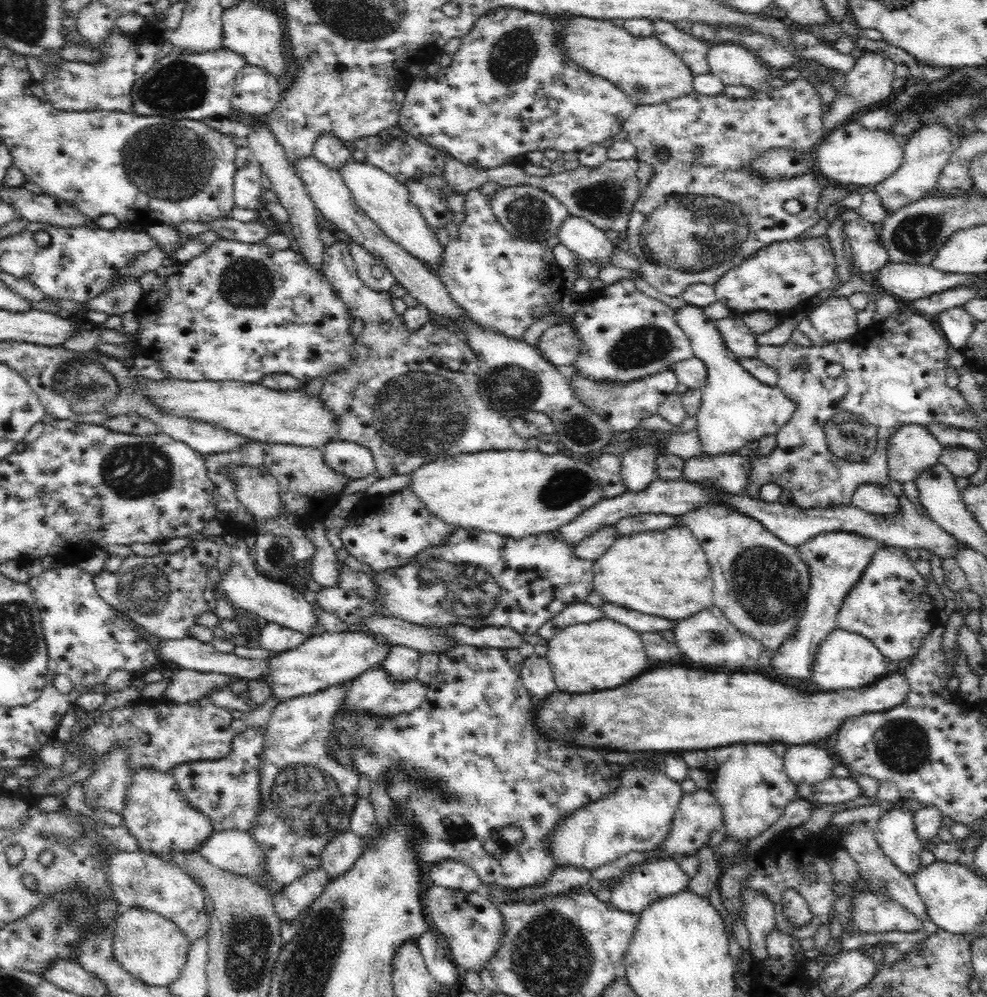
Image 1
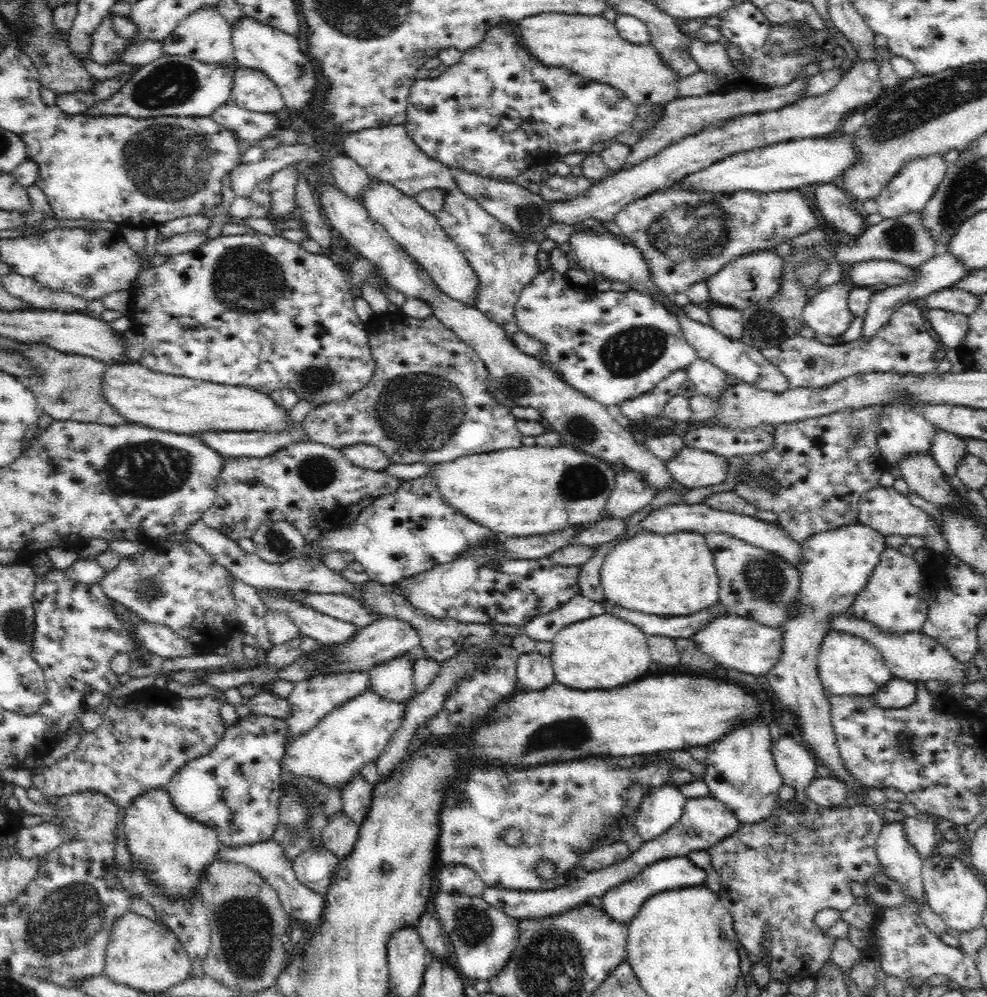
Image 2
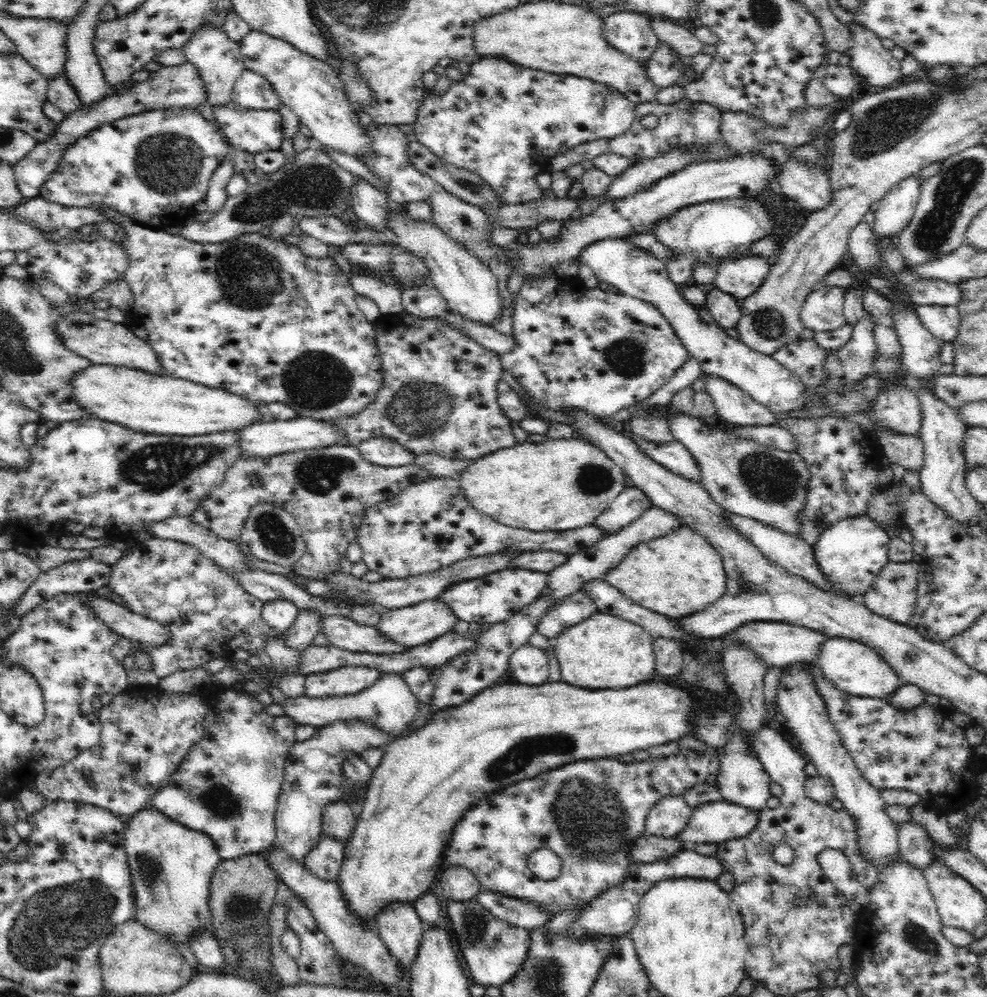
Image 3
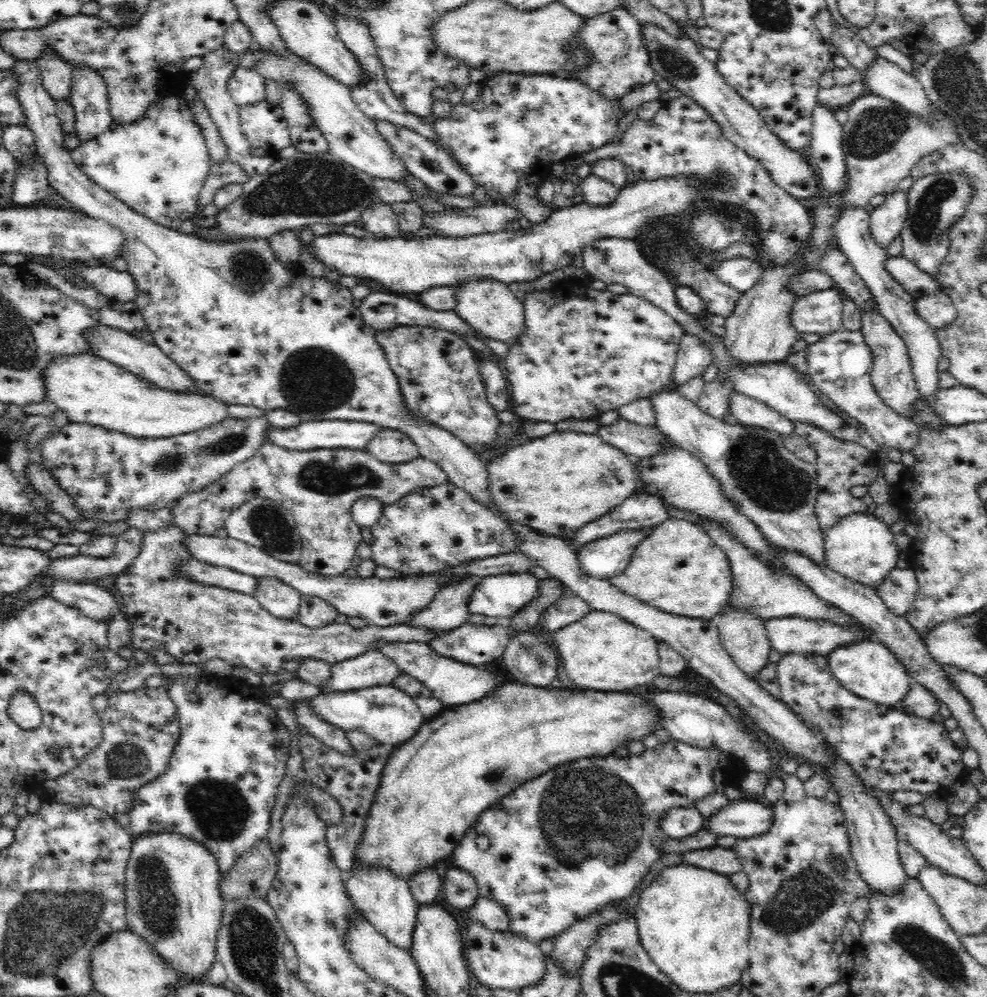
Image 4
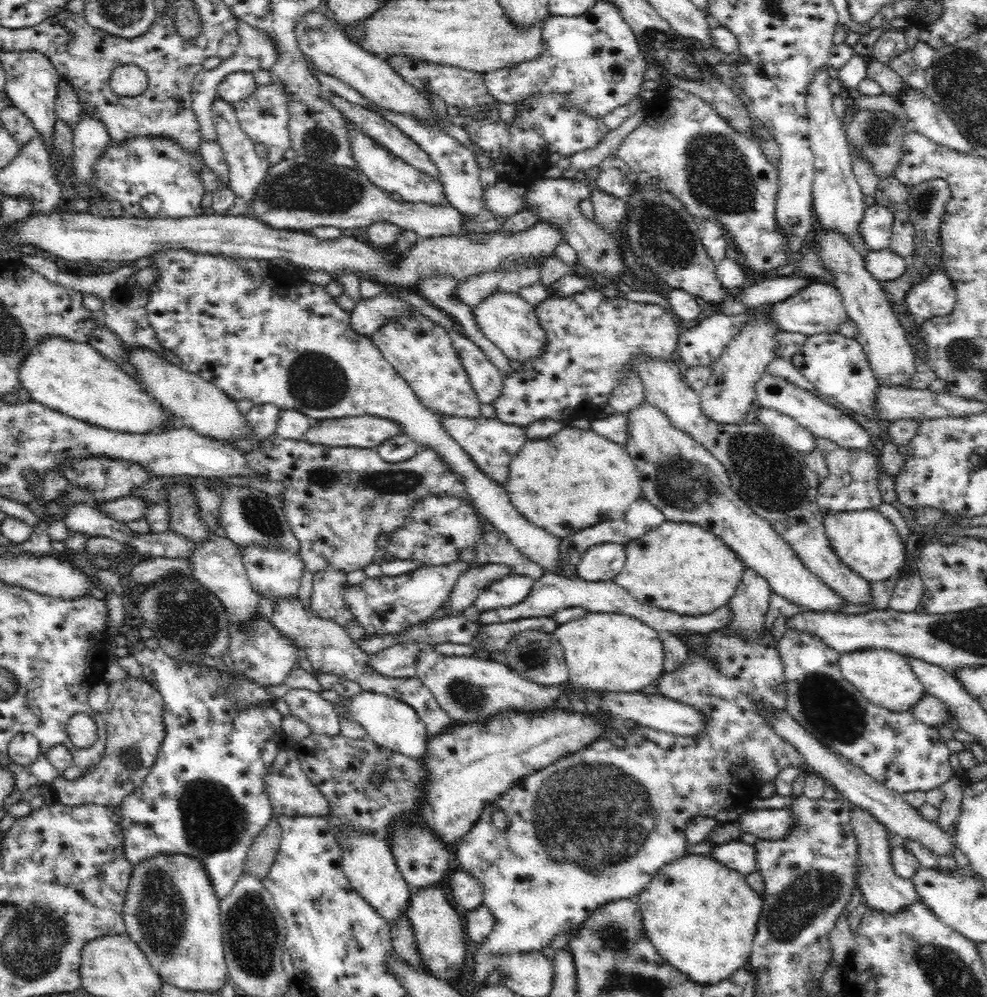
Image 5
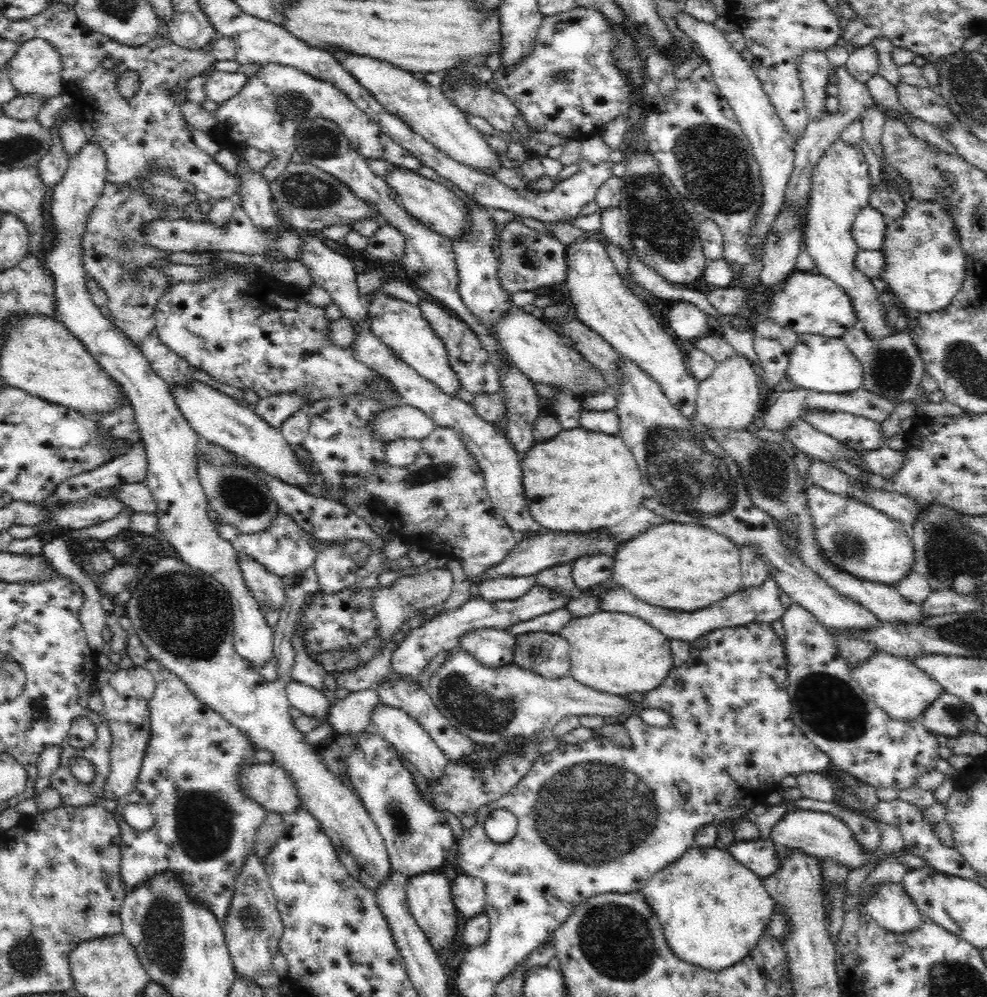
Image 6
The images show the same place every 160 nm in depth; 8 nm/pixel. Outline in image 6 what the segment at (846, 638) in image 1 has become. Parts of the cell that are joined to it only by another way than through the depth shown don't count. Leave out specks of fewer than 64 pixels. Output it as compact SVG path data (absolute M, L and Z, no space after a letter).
M884 651L872 652L864 662L850 668L852 678L858 686L873 698L880 708L894 720L913 721L918 719L928 704L940 696L943 688L927 672L920 670L912 661L895 657Z

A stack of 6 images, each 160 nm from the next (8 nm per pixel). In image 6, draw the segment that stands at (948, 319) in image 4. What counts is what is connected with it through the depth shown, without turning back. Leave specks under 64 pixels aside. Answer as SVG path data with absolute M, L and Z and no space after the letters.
M918 203L914 206L907 206L907 209L904 215L896 221L886 218L886 234L884 237L884 244L881 248L881 251L884 253L886 259L886 272L882 274L881 278L884 282L886 282L887 287L897 299L910 311L919 313L931 313L938 312L943 308L946 308L954 297L960 292L961 286L964 282L964 253L962 253L962 247L960 247L960 241L958 241L958 231L956 231L956 227L954 227L954 223L952 223L952 217L948 215L948 213L942 211L940 209L940 205L938 203Z

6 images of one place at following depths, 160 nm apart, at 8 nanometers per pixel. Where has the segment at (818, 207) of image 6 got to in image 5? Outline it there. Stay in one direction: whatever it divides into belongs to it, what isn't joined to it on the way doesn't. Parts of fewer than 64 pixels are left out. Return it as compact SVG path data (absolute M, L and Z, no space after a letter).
M828 229L817 230L820 260L826 269L832 271L833 284L843 296L847 315L857 324L856 339L863 346L878 386L910 388L910 381L916 374L914 349L908 342L906 329L893 311L880 281L866 271L865 260L844 235Z

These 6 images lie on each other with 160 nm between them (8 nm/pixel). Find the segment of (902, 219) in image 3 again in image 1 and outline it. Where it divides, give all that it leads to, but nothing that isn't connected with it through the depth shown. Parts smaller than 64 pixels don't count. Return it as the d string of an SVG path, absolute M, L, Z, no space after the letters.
M940 121L925 123L909 135L909 140L903 146L904 160L900 168L886 180L873 185L874 191L878 193L882 206L888 215L902 208L902 206L906 206L908 202L928 197L930 192L933 192L932 188L936 186L941 168L948 164L953 153L954 146L950 142L952 142L954 135Z

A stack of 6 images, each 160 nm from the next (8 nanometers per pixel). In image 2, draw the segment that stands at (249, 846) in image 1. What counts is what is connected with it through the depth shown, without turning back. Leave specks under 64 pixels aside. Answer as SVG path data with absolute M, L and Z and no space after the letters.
M258 841L244 846L220 846L215 858L226 863L246 865L276 891L280 905L290 916L313 926L320 924L320 908L324 908L324 895L308 891L308 888L298 883L292 871L292 863L286 859L282 847L276 841Z

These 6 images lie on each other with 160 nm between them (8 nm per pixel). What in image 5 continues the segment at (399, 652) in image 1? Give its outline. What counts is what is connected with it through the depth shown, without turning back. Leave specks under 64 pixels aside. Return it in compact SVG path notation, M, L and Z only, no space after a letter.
M361 690L360 694L344 699L340 697L340 702L334 703L334 709L339 717L364 727L367 737L372 739L378 747L404 754L417 761L424 756L428 738L427 727L409 704L379 692Z

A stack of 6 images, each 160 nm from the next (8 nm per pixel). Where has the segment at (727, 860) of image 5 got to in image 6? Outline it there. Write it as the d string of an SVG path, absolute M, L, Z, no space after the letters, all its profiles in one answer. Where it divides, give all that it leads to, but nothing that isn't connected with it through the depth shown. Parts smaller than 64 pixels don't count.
M756 838L750 841L734 840L726 851L736 862L743 864L759 877L773 875L778 868L776 844L770 838L767 840Z

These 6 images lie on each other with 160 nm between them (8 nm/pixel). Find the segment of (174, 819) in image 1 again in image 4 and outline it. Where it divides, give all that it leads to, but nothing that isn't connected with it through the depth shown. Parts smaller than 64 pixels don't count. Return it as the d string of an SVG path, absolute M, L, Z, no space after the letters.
M144 832L131 838L124 890L128 929L147 940L176 973L201 978L216 960L216 934L224 906L218 888L220 876L216 857L203 844L179 832Z

